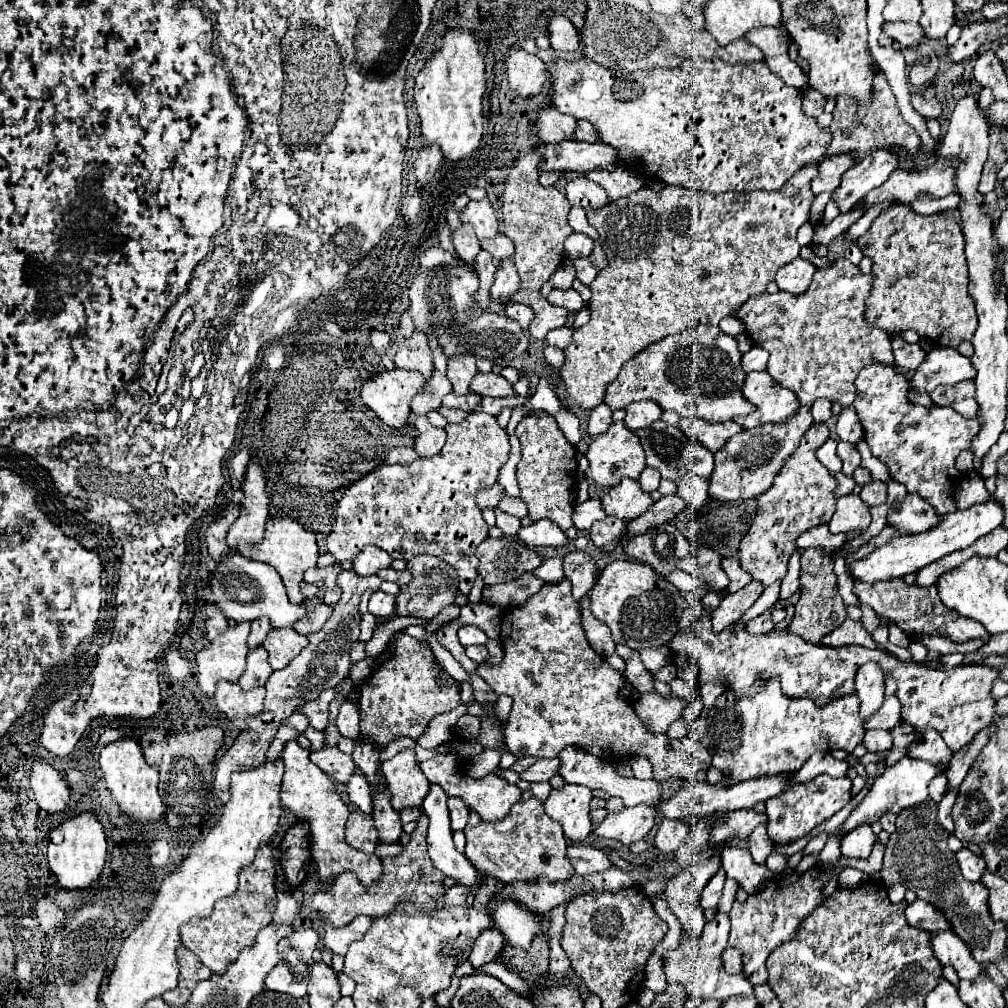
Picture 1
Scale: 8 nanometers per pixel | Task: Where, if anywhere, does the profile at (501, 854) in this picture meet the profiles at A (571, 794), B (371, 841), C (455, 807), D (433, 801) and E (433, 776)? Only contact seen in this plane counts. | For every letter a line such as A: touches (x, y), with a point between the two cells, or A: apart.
A: touches (557, 822)
B: apart
C: touches (468, 819)
D: touches (470, 862)
E: touches (483, 819)

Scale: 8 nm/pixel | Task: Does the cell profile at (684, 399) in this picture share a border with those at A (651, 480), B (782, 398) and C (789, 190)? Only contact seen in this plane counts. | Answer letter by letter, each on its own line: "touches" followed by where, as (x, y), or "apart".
A: apart
B: touches (748, 399)
C: touches (651, 345)

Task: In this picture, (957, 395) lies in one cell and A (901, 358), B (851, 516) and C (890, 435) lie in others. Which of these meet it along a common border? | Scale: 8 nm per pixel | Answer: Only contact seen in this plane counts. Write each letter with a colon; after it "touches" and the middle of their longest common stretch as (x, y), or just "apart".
A: apart
B: apart
C: touches (953, 410)

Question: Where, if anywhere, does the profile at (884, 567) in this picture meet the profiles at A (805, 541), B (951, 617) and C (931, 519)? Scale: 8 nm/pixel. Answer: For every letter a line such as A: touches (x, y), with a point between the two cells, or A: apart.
A: apart
B: touches (875, 580)
C: touches (926, 530)

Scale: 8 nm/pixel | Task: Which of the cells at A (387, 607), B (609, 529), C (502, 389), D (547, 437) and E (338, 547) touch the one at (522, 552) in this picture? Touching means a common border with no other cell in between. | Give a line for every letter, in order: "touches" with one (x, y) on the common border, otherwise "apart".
A: apart
B: apart
C: apart
D: apart
E: touches (475, 553)

